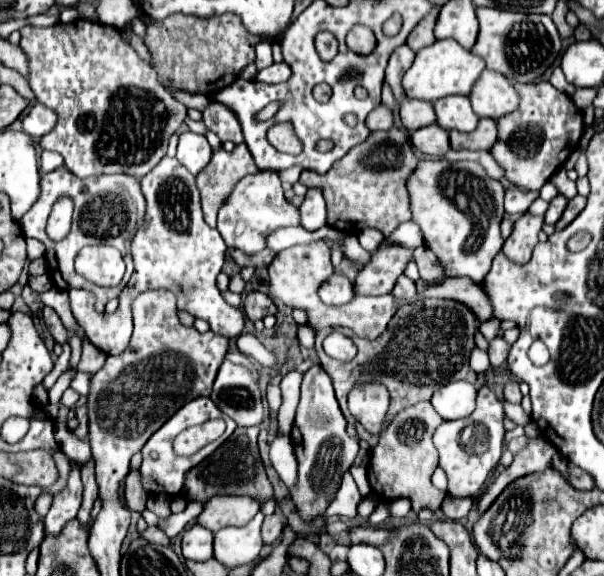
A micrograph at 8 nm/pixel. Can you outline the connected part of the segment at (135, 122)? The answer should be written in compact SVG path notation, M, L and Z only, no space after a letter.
M75 20L75 22L69 22L69 24L55 24L55 26L49 26L49 28L23 28L21 30L21 48L27 52L29 56L29 68L31 68L31 76L29 76L29 86L35 94L35 98L39 100L39 104L51 108L55 114L57 114L57 124L55 128L45 134L41 138L41 148L43 150L53 150L53 152L59 152L63 158L65 158L65 166L77 174L79 178L89 178L89 176L99 176L99 174L131 174L135 176L137 180L143 178L149 170L155 168L155 164L165 156L167 152L167 142L169 138L177 132L177 128L183 124L183 118L187 114L187 108L177 102L169 90L165 90L159 82L157 82L157 74L155 70L143 62L137 52L121 38L119 30L107 26L107 24L101 24L101 22L93 22L93 20Z

